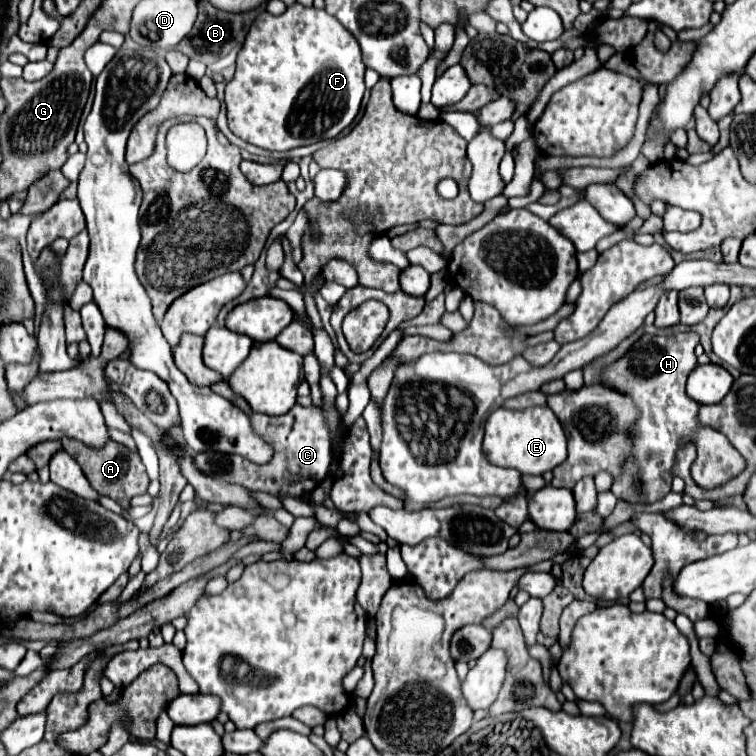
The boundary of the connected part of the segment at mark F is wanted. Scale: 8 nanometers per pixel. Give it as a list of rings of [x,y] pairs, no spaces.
[[[295,3],[279,17],[261,11],[237,55],[235,77],[225,89],[229,129],[243,141],[267,151],[289,151],[323,139],[335,139],[359,113],[365,93],[363,73],[365,65],[357,39],[325,9]]]

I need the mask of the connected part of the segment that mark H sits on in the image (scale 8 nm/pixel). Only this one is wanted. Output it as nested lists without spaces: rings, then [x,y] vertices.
[[[679,333],[673,337],[643,335],[623,359],[603,371],[603,381],[621,393],[629,393],[641,411],[641,417],[635,425],[633,457],[627,459],[623,473],[613,481],[611,487],[611,493],[621,501],[655,503],[657,499],[665,497],[671,491],[671,467],[675,461],[675,451],[685,439],[693,439],[699,447],[715,445],[715,461],[743,461],[745,469],[745,459],[723,433],[697,425],[699,403],[685,393],[685,381],[697,365],[697,343],[697,333]]]

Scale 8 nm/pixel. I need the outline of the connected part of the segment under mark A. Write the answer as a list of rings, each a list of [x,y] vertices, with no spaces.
[[[63,439],[63,449],[79,463],[79,467],[83,469],[85,477],[89,479],[91,487],[99,493],[99,495],[105,495],[105,497],[111,497],[113,501],[117,501],[123,509],[129,509],[129,501],[131,497],[135,495],[141,495],[147,491],[147,485],[149,485],[149,477],[145,473],[145,467],[141,463],[141,457],[137,453],[131,453],[127,451],[123,445],[115,443],[115,441],[109,441],[103,449],[89,449],[85,447],[81,441],[75,441],[75,439]]]

